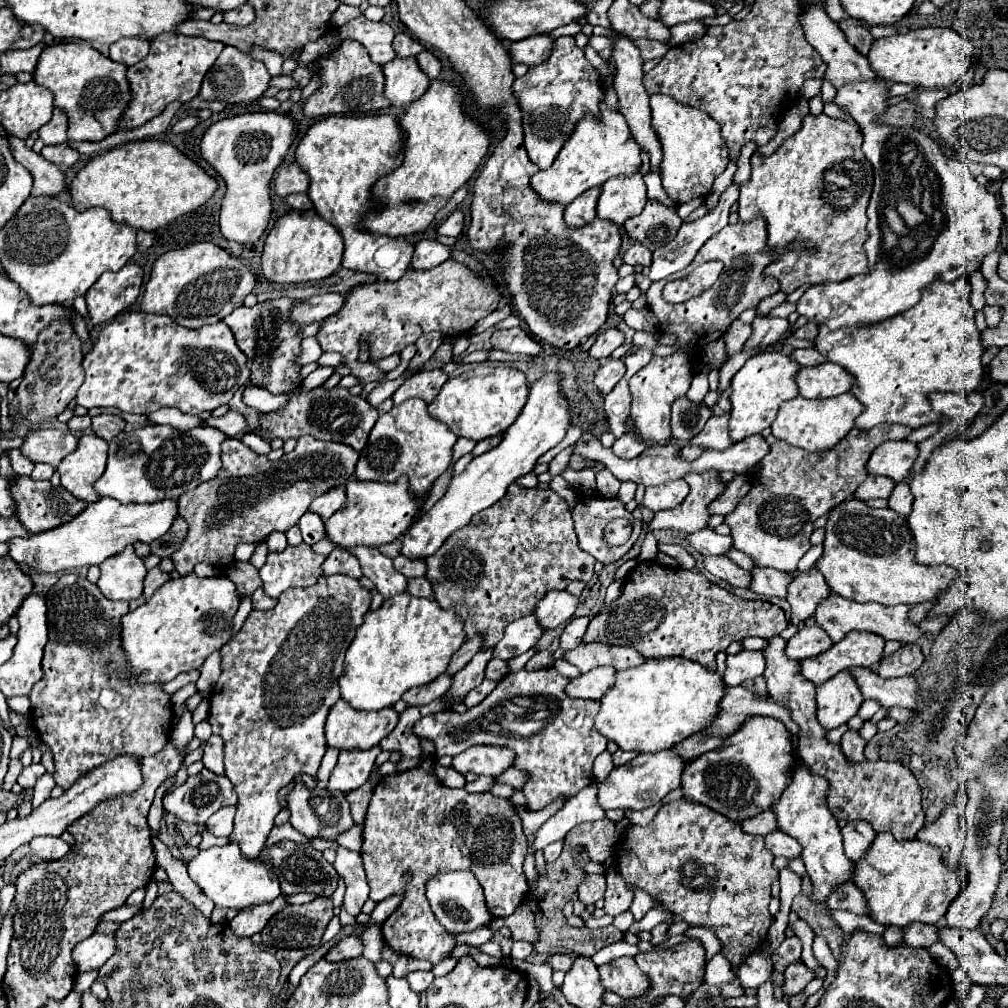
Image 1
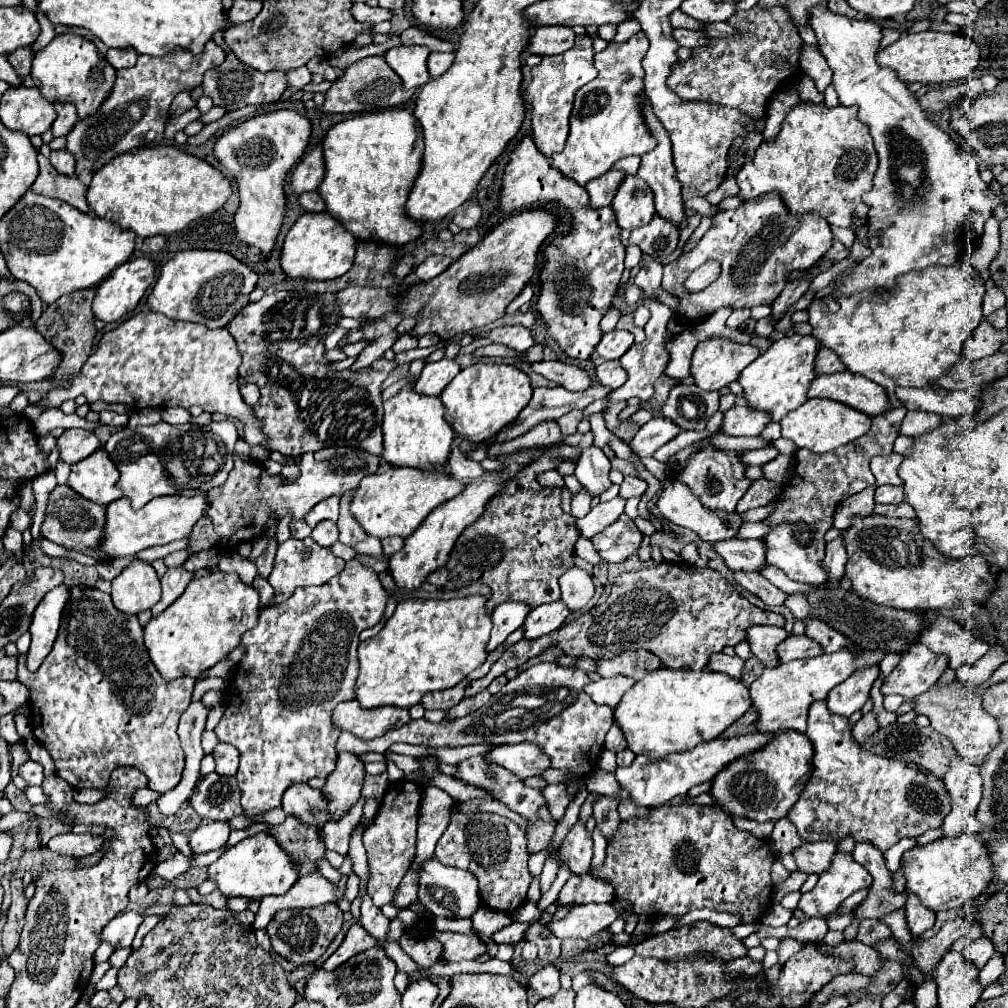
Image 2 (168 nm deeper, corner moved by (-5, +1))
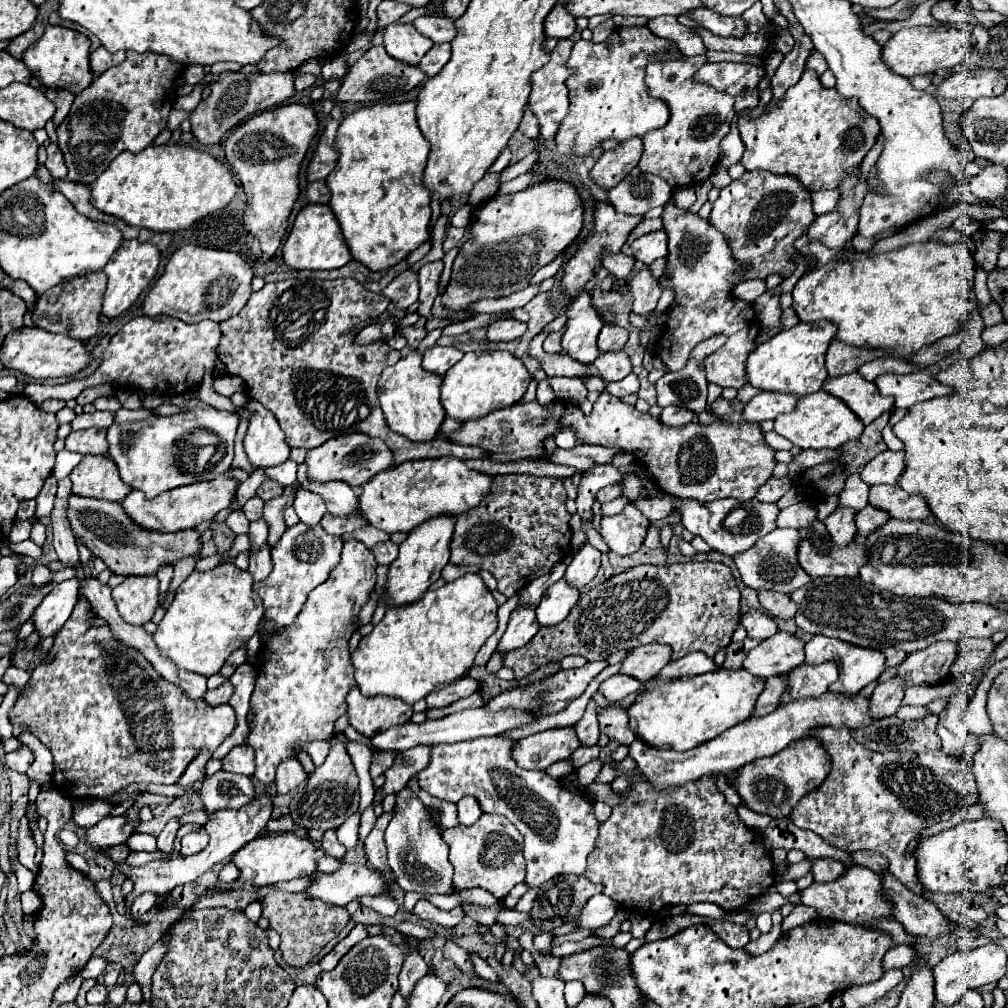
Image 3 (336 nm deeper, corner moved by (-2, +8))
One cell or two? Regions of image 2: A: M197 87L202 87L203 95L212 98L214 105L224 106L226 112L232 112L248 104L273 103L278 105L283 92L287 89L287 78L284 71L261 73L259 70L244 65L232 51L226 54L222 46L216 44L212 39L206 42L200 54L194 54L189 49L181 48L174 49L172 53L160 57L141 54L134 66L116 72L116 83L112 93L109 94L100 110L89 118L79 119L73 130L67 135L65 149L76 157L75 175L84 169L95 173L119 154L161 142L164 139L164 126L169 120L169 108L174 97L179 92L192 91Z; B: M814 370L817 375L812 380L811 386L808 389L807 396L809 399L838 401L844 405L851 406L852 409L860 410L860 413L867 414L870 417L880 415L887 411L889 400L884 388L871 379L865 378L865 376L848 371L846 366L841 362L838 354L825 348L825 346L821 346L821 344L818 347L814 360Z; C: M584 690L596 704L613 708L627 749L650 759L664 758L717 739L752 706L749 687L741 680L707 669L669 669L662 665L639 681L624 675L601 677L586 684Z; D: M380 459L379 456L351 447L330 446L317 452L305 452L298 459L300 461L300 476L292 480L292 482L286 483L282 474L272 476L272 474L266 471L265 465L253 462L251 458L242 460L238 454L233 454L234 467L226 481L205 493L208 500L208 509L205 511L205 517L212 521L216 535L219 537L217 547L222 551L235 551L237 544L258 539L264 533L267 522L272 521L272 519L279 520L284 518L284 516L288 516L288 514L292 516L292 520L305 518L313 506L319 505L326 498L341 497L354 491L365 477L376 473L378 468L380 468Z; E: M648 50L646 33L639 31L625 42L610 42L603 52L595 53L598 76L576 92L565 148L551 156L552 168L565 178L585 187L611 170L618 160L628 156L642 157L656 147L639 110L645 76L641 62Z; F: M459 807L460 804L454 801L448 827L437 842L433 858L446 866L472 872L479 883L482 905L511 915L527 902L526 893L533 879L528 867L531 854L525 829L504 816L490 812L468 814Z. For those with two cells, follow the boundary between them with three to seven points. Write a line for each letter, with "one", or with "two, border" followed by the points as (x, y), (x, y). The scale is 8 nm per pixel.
A: two, border (226, 54), (218, 65), (210, 68), (202, 76), (201, 86)
B: two, border (846, 369), (832, 373), (819, 373), (817, 375)
C: two, border (635, 681), (623, 695), (613, 709)
D: one
E: one
F: one

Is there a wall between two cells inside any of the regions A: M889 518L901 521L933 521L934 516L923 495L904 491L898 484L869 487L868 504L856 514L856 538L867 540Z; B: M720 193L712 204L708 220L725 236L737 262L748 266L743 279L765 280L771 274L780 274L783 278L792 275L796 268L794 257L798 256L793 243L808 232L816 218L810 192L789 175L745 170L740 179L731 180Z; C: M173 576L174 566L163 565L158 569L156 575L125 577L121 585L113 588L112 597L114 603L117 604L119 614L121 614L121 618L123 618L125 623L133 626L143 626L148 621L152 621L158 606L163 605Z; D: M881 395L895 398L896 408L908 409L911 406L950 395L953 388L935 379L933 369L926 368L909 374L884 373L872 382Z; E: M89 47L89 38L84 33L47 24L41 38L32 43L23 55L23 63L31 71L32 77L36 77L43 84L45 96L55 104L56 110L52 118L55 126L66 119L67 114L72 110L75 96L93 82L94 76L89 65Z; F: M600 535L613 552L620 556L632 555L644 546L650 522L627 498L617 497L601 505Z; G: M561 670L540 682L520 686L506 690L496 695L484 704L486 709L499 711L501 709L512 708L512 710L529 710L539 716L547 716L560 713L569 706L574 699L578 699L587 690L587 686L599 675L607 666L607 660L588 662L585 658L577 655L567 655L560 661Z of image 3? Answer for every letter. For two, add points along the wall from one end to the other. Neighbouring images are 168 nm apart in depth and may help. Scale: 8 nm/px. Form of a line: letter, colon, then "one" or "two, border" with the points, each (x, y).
A: two, border (867, 504), (884, 510), (890, 517)
B: one
C: two, border (156, 575), (159, 583), (158, 601), (161, 604)
D: one
E: two, border (44, 89), (51, 87), (64, 88), (76, 95)
F: two, border (628, 503), (617, 514), (602, 516)
G: two, border (587, 661), (582, 666), (561, 670)

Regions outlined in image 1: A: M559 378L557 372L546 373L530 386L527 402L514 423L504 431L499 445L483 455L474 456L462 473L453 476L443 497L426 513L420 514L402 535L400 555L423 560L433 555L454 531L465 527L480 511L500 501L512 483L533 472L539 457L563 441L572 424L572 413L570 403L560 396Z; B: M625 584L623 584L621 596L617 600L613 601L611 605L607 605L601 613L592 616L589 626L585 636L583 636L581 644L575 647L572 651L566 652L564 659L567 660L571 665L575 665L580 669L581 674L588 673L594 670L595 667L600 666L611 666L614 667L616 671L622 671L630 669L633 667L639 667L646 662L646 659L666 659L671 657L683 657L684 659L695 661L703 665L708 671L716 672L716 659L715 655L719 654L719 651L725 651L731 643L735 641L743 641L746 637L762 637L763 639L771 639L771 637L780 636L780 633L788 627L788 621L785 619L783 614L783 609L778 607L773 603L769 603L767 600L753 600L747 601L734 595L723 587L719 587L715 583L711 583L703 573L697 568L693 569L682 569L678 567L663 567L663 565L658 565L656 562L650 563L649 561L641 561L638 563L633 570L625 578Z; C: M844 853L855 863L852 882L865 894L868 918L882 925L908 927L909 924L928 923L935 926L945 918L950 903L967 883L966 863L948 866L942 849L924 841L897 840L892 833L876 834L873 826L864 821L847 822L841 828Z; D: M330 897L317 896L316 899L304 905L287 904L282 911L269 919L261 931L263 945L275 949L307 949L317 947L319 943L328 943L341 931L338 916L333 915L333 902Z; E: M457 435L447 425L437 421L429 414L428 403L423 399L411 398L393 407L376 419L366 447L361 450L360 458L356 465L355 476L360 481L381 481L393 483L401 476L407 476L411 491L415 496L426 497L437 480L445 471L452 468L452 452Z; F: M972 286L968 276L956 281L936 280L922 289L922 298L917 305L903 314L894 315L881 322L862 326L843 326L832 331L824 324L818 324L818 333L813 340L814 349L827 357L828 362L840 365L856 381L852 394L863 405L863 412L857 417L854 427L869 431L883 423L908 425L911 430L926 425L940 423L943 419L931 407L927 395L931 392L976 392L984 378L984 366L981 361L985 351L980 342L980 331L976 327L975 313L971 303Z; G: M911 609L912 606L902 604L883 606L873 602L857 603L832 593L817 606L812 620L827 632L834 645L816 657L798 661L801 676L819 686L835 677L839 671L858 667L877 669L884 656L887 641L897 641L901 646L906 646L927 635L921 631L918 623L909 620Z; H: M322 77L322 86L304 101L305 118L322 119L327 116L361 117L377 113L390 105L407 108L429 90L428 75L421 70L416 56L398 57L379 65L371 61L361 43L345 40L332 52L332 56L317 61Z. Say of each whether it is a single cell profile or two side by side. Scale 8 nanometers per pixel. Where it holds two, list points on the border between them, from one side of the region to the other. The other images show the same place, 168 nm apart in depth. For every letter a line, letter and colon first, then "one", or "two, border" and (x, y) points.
A: one
B: two, border (582, 642), (596, 641), (609, 645), (627, 645), (646, 658)
C: two, border (876, 834), (866, 853), (855, 863)
D: two, border (334, 916), (324, 928), (320, 942)
E: one
F: one
G: two, border (885, 642), (878, 634), (867, 631), (851, 631), (834, 643)
H: two, border (382, 65), (381, 68), (384, 74), (383, 94), (391, 104)

